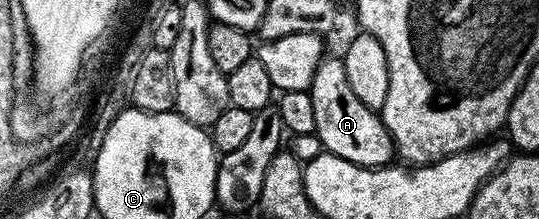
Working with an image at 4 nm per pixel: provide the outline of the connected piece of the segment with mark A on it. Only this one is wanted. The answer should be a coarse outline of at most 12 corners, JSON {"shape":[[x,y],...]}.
{"shape":[[328,55],[310,92],[327,152],[367,169],[393,160],[383,116]]}

